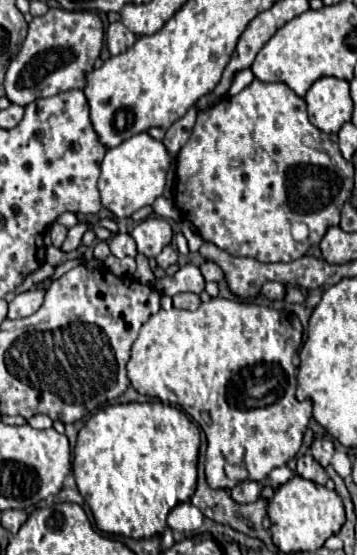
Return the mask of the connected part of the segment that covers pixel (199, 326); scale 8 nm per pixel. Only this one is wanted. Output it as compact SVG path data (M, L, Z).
M211 298L197 310L159 310L141 328L131 358L127 362L127 374L131 386L145 396L159 398L165 404L177 406L187 412L207 436L207 460L205 474L211 488L231 490L237 482L225 474L225 464L243 464L249 472L249 480L265 480L267 474L295 458L301 448L305 428L311 420L311 400L297 400L297 376L293 368L293 356L302 344L303 327L293 326L291 318L283 318L281 312L265 306Z

